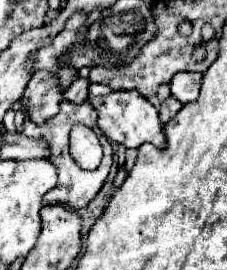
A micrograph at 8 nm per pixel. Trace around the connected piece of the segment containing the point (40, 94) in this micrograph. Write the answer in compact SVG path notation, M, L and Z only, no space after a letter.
M39 72L39 76L33 76L25 88L23 98L19 100L19 104L27 108L25 116L31 118L35 124L43 124L51 116L55 116L55 112L59 112L59 102L61 88L55 76L47 72Z

